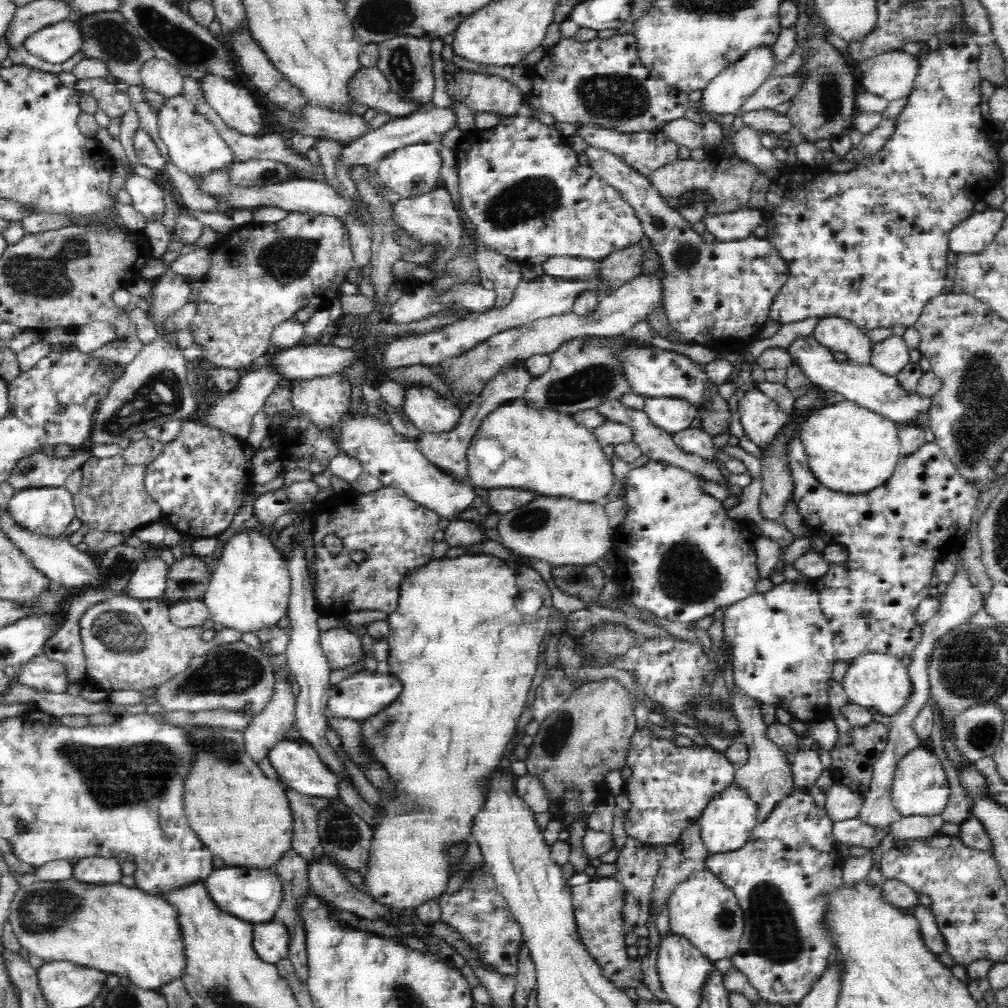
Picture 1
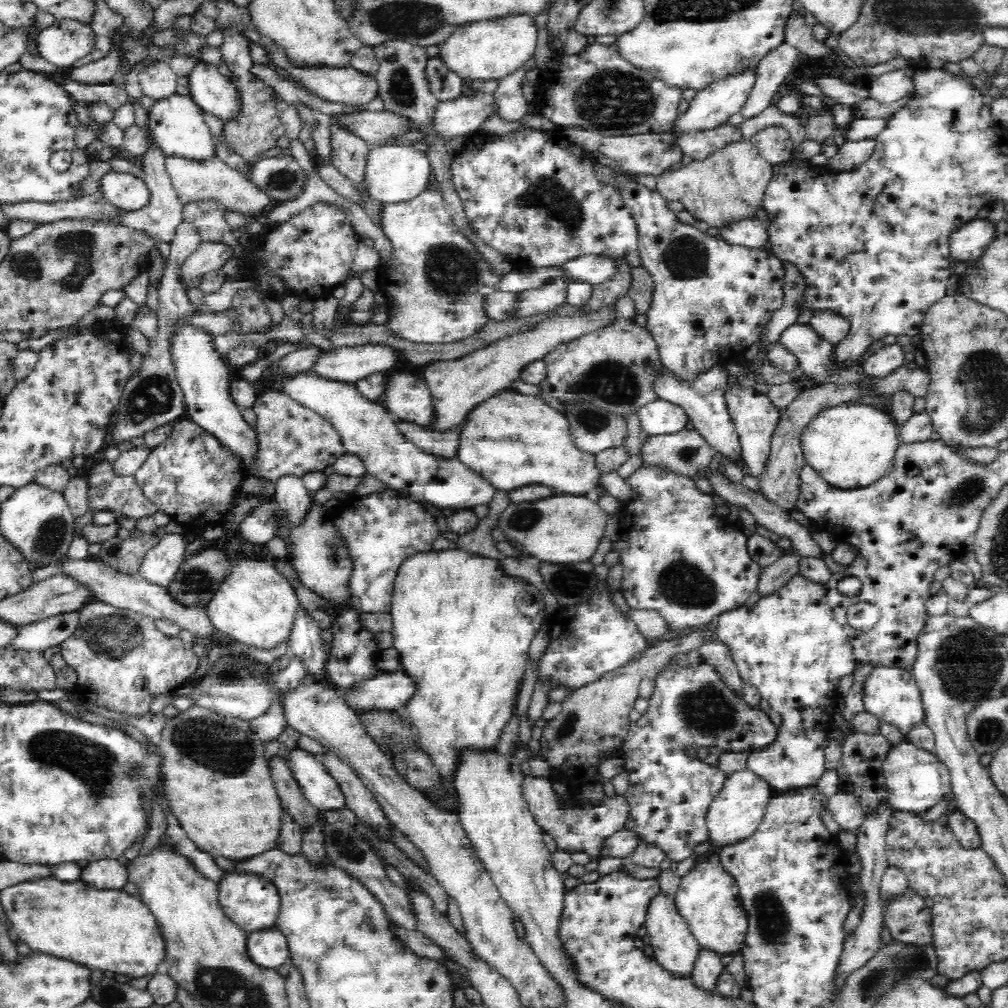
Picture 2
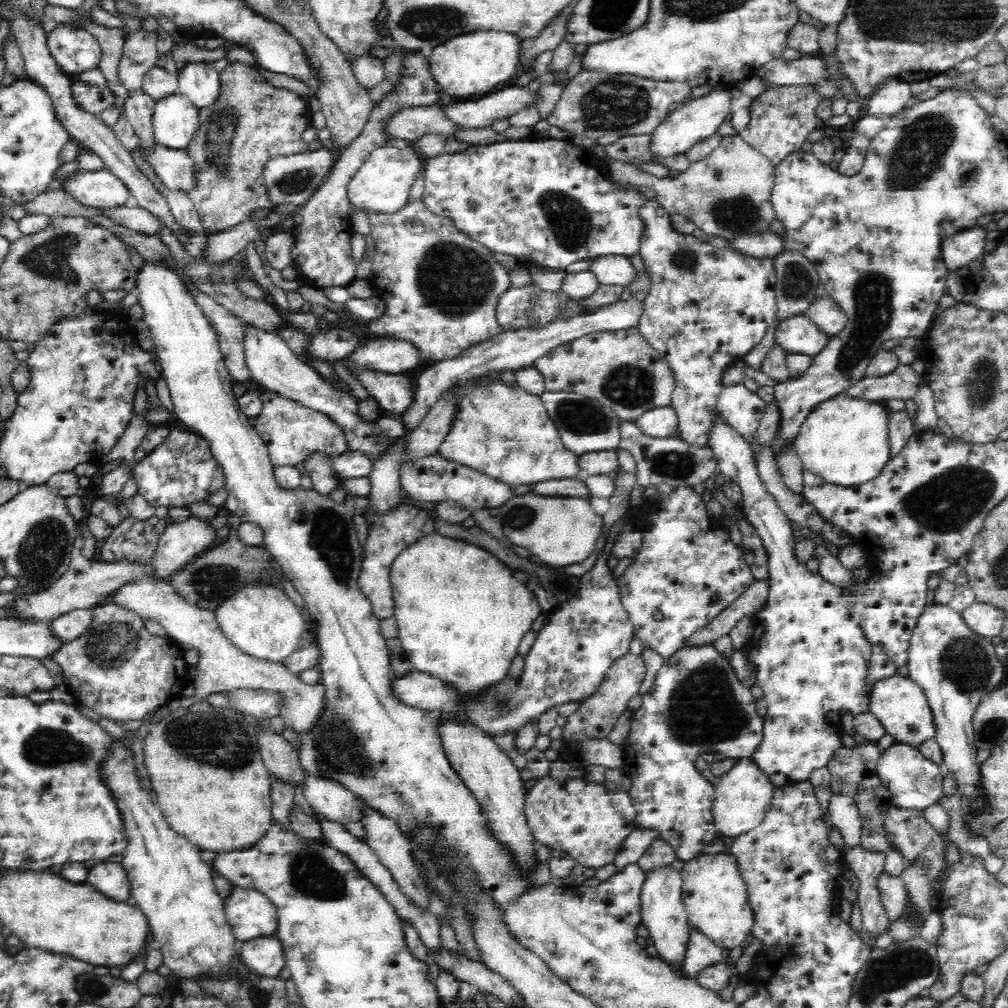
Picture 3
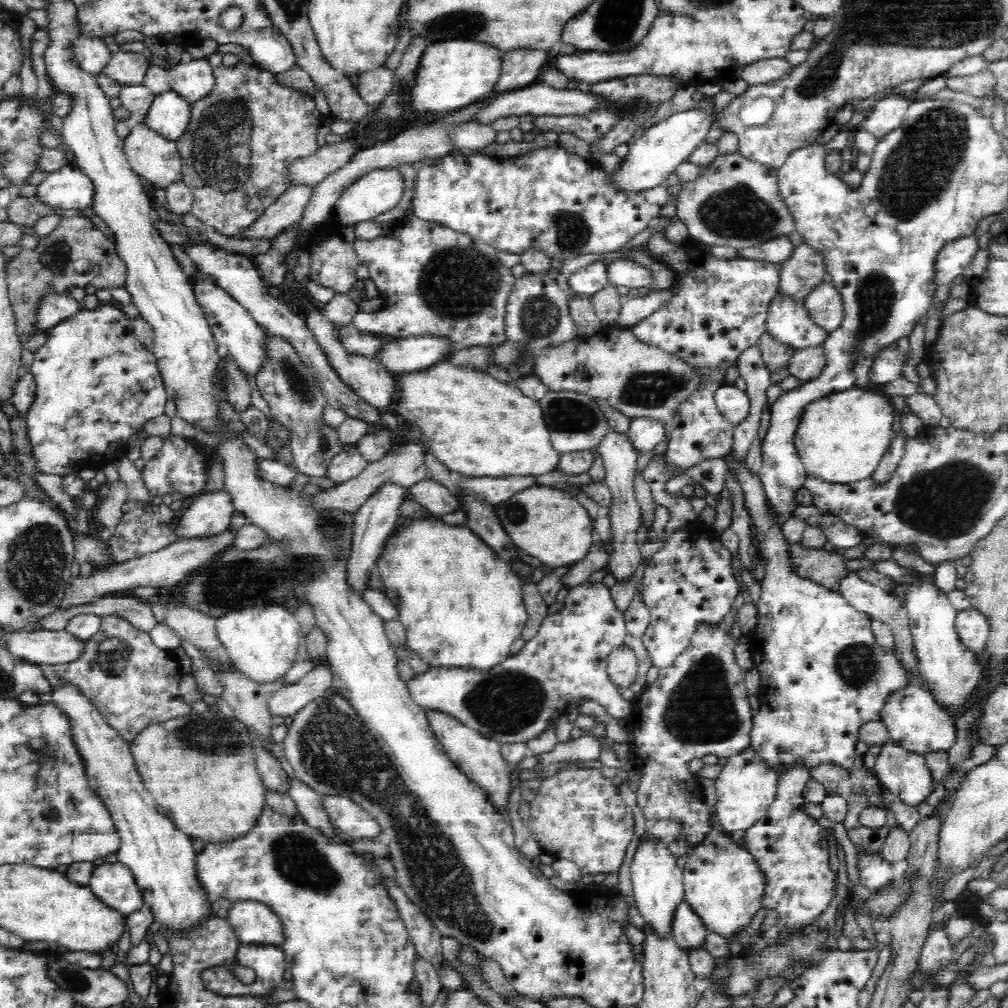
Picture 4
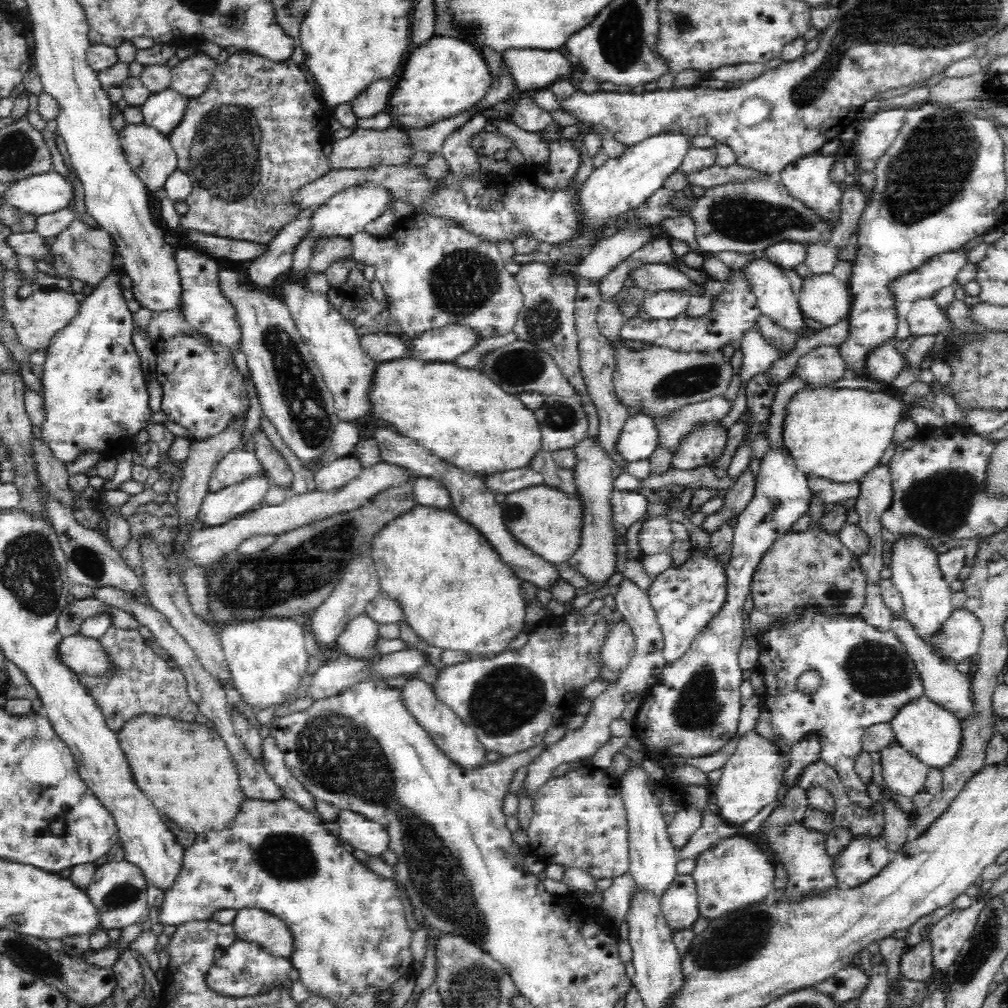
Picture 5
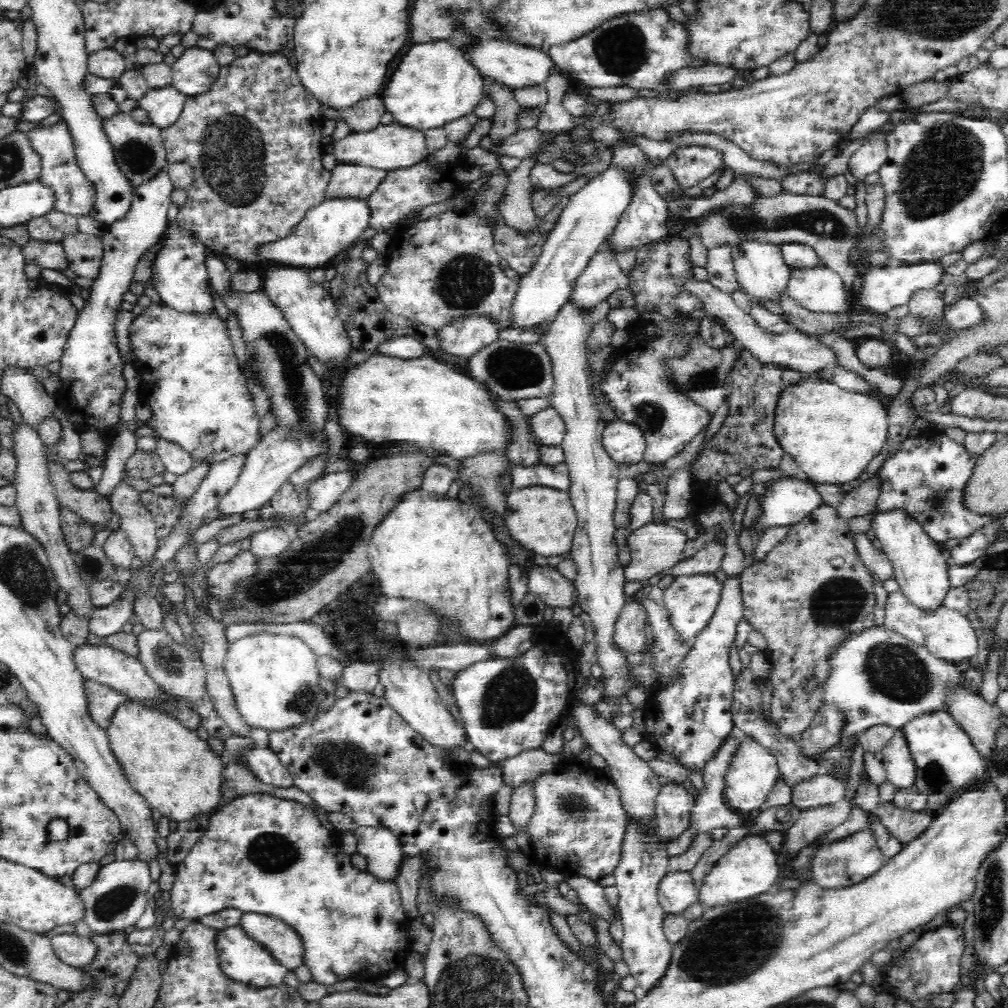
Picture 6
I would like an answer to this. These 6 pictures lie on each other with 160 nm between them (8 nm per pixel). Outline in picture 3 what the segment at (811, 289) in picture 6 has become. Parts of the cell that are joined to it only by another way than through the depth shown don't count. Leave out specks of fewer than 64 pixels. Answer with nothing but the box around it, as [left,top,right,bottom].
[804,294,848,337]

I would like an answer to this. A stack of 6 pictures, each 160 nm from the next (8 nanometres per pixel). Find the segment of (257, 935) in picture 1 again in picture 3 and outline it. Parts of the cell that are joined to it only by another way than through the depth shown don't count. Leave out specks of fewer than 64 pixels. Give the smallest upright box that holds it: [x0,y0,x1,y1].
[239,934,285,981]

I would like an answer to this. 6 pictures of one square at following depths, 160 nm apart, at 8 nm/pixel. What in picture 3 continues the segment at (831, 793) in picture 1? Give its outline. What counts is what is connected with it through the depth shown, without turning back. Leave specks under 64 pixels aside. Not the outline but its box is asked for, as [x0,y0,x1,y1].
[828,795,862,848]

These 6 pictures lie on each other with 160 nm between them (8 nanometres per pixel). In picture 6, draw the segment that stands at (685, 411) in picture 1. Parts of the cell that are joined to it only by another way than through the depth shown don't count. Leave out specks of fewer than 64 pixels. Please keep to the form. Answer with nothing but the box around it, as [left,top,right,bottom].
[602,420,646,467]

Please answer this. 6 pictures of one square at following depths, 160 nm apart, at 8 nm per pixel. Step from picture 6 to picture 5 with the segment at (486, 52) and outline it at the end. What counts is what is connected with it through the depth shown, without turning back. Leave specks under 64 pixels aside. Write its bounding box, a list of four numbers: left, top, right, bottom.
[502,49,586,93]

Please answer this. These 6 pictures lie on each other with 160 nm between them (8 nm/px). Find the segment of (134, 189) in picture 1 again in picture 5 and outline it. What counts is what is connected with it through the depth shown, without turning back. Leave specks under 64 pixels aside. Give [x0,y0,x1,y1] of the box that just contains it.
[3,170,76,217]

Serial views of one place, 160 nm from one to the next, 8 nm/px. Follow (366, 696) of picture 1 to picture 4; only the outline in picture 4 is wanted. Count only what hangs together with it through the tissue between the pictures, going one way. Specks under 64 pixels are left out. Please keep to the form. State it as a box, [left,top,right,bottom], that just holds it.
[405,580,633,744]

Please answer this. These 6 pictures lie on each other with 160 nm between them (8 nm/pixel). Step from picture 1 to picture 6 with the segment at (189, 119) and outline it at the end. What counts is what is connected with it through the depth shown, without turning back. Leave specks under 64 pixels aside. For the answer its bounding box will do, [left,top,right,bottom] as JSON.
[136,85,187,129]

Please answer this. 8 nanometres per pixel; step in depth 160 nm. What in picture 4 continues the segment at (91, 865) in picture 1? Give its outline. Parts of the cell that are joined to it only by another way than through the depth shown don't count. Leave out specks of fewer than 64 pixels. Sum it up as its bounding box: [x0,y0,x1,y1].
[88,861,144,917]

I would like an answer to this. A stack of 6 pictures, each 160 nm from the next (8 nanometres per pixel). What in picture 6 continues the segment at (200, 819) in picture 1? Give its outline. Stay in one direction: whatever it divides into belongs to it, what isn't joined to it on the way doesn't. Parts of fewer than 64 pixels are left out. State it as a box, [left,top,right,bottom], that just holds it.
[107,702,226,822]

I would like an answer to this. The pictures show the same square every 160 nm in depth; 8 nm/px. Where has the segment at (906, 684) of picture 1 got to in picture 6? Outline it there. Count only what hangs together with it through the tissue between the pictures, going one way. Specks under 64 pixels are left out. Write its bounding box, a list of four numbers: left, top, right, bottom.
[900,709,993,799]

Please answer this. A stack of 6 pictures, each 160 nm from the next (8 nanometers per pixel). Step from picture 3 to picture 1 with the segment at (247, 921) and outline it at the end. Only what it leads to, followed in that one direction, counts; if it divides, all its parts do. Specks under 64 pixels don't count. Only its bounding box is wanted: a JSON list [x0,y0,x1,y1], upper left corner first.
[204,867,283,924]

